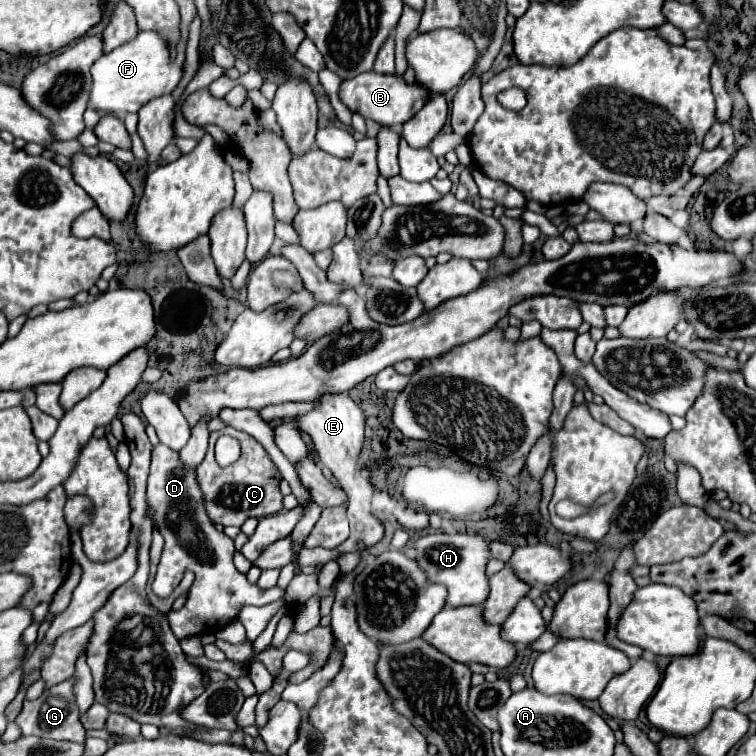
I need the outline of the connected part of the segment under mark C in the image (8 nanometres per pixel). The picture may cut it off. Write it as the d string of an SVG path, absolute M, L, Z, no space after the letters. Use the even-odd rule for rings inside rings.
M223 428L219 432L213 432L209 438L209 448L207 448L205 460L201 462L201 466L197 466L197 480L205 494L207 514L213 520L213 524L233 526L235 522L245 522L251 516L261 518L261 516L271 516L271 514L277 514L283 510L283 494L279 490L279 482L283 480L281 472L271 462L269 454L263 450L263 446L245 432L239 432L233 428ZM221 434L235 436L241 442L241 458L227 468L217 466L215 456L213 456L215 440Z

